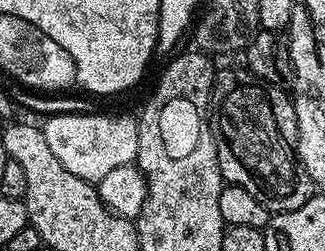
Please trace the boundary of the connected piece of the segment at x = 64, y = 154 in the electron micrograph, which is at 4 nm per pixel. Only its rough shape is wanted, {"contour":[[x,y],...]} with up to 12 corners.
{"contour":[[50,114],[61,167],[97,183],[139,156],[139,122]]}

